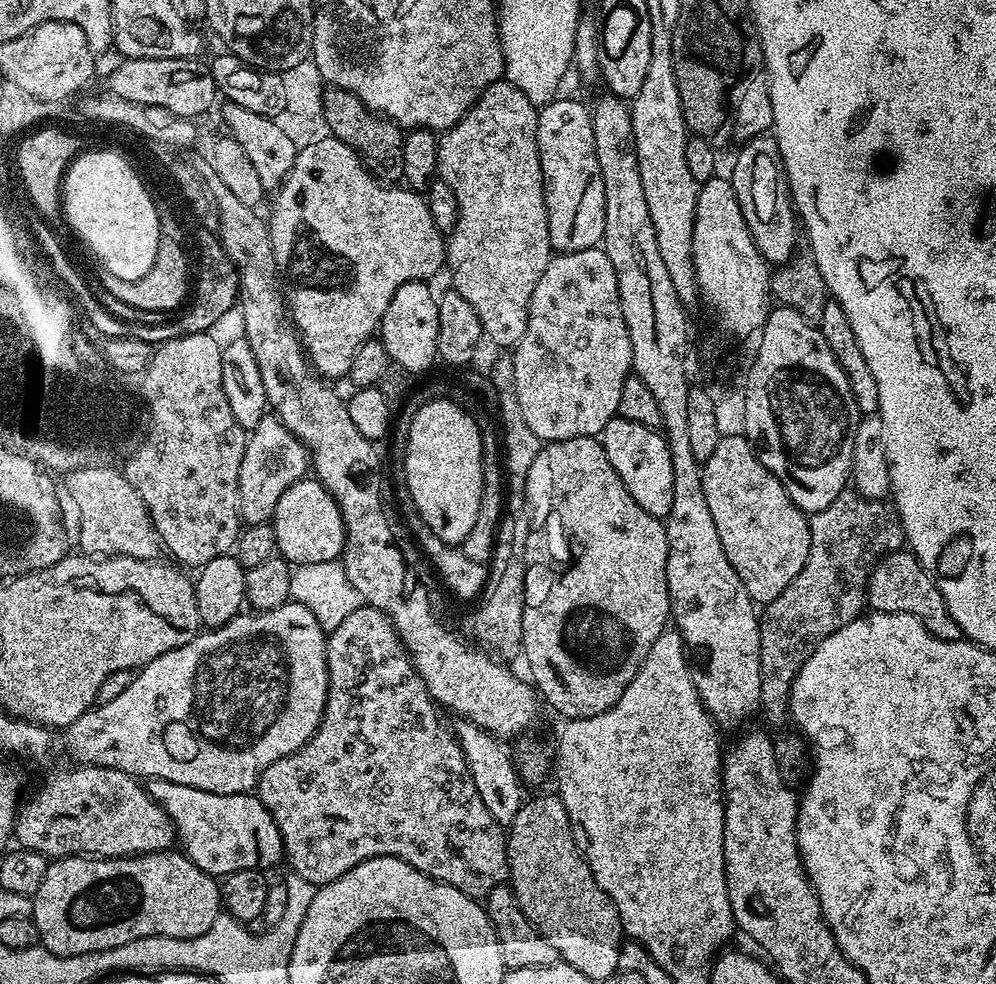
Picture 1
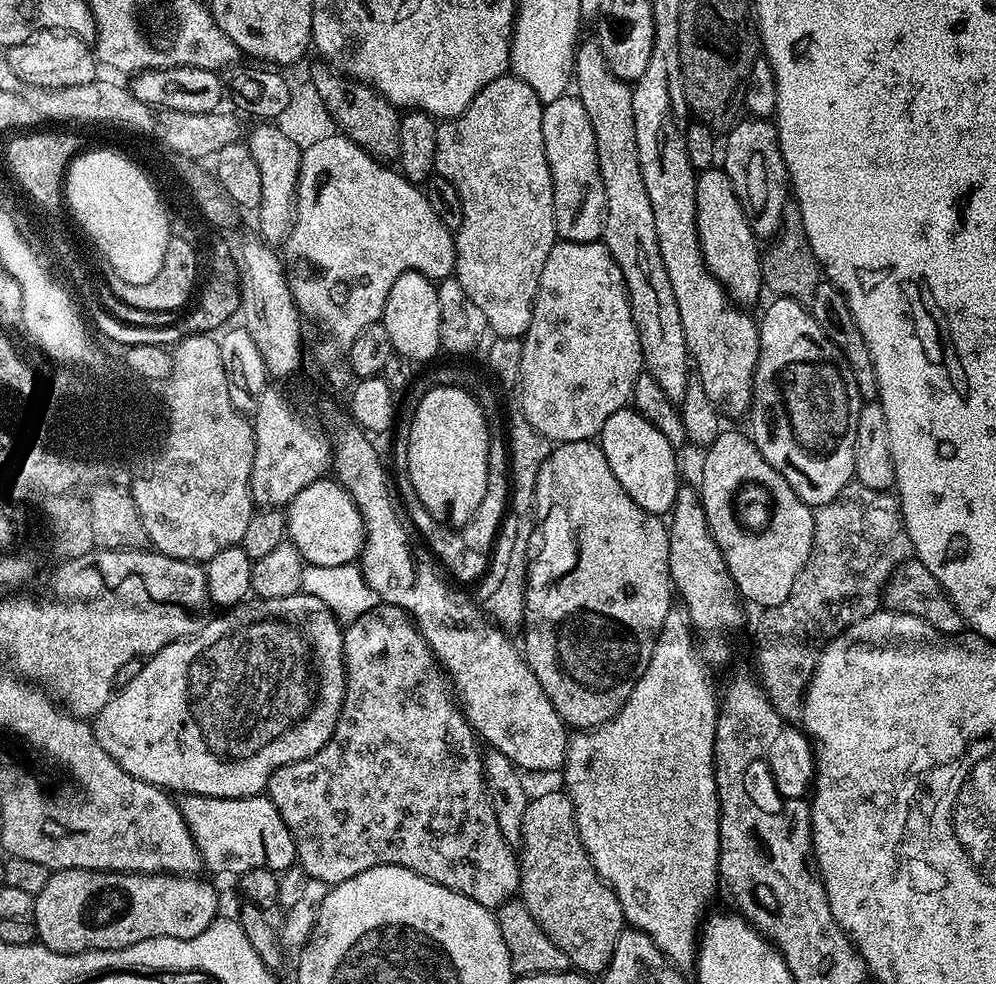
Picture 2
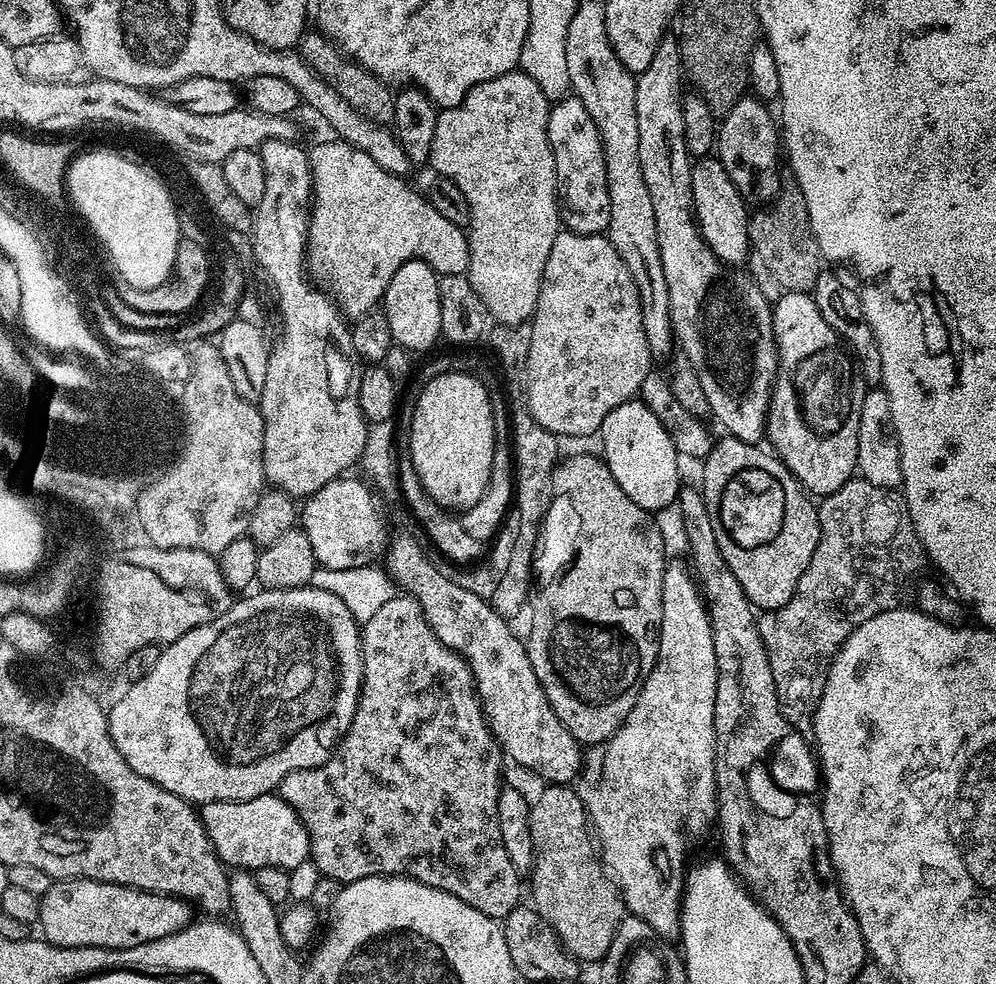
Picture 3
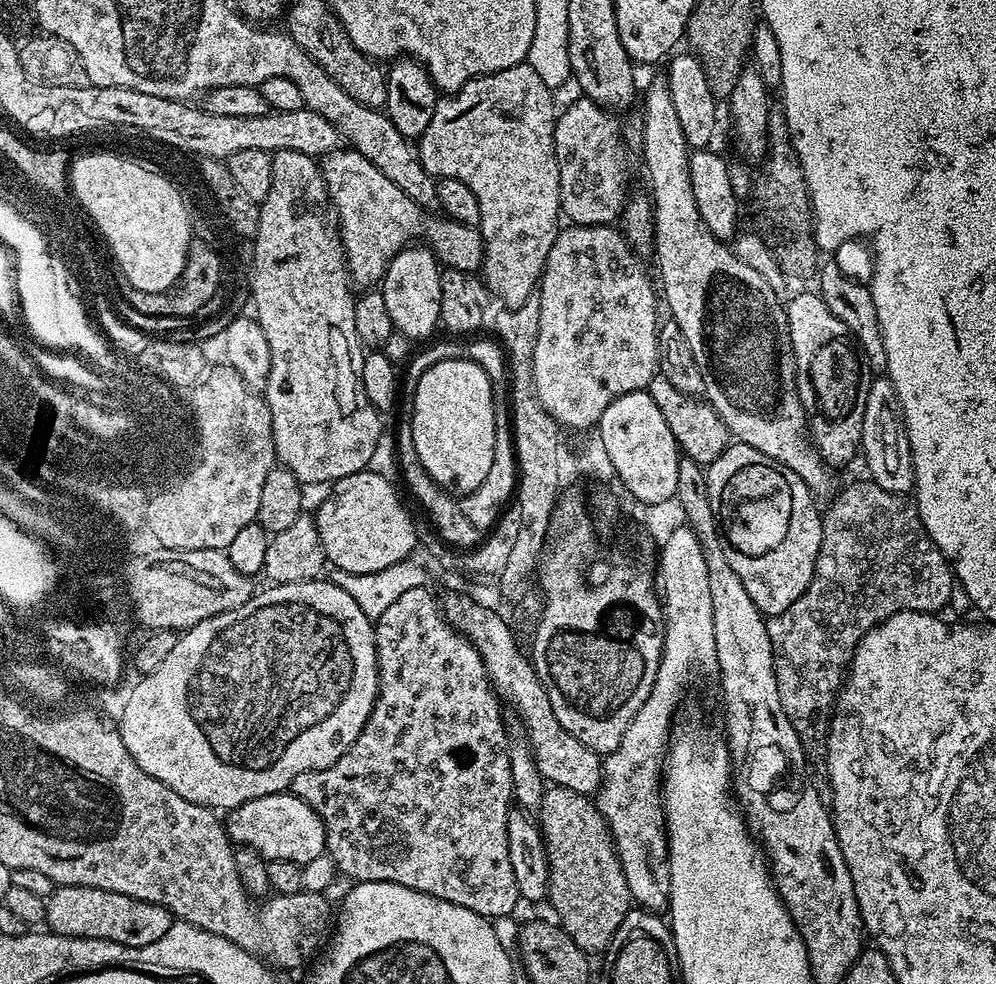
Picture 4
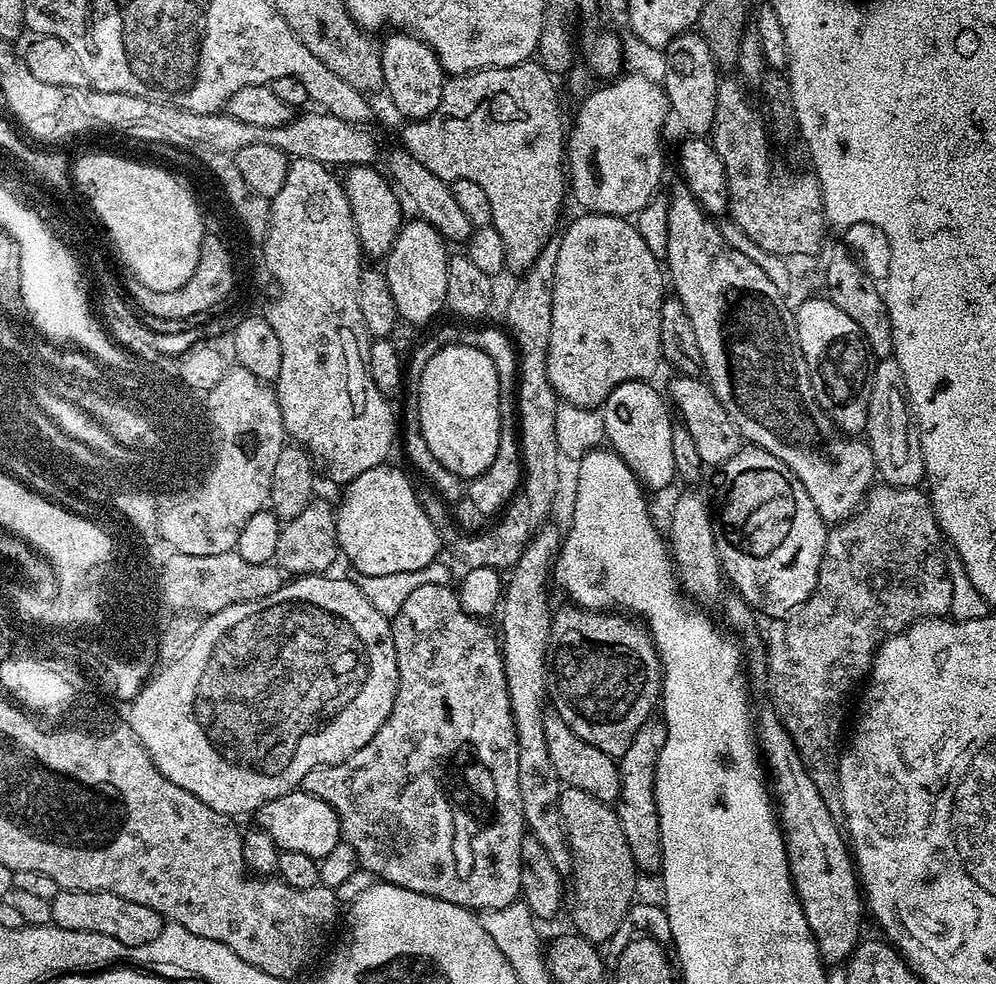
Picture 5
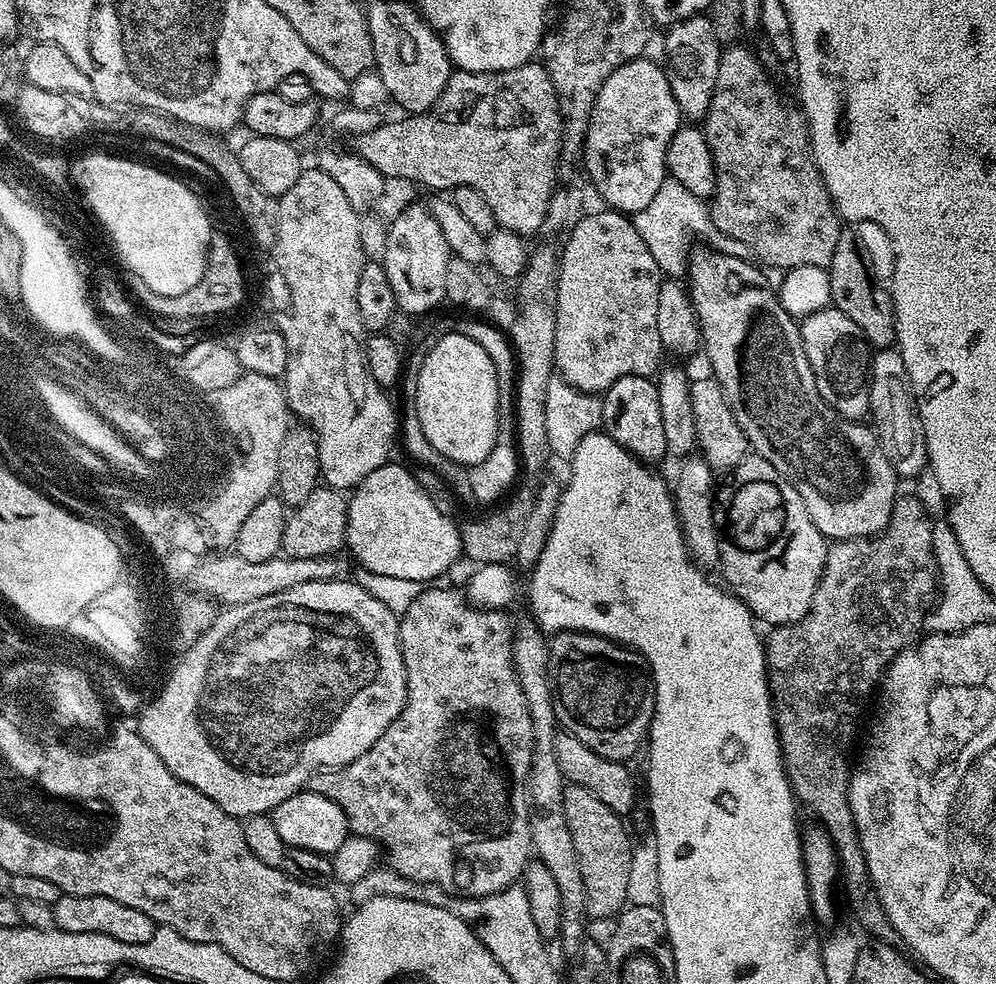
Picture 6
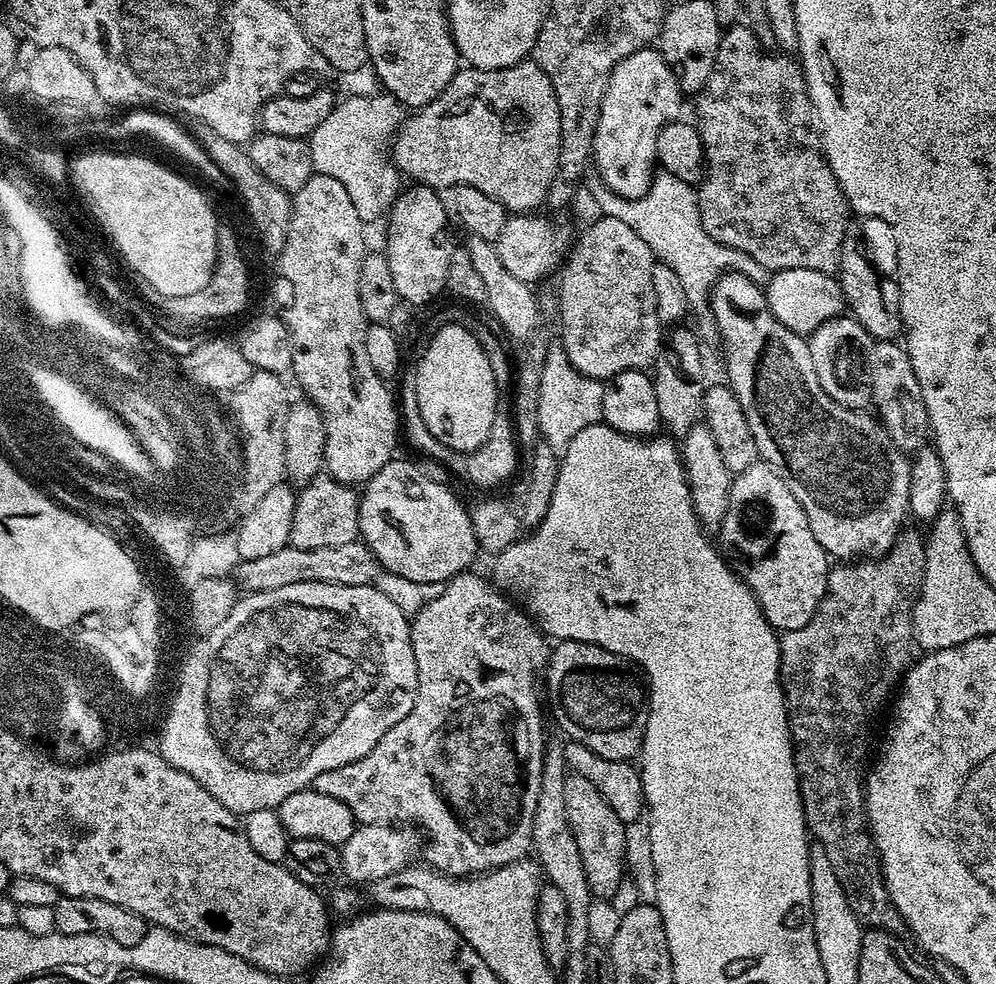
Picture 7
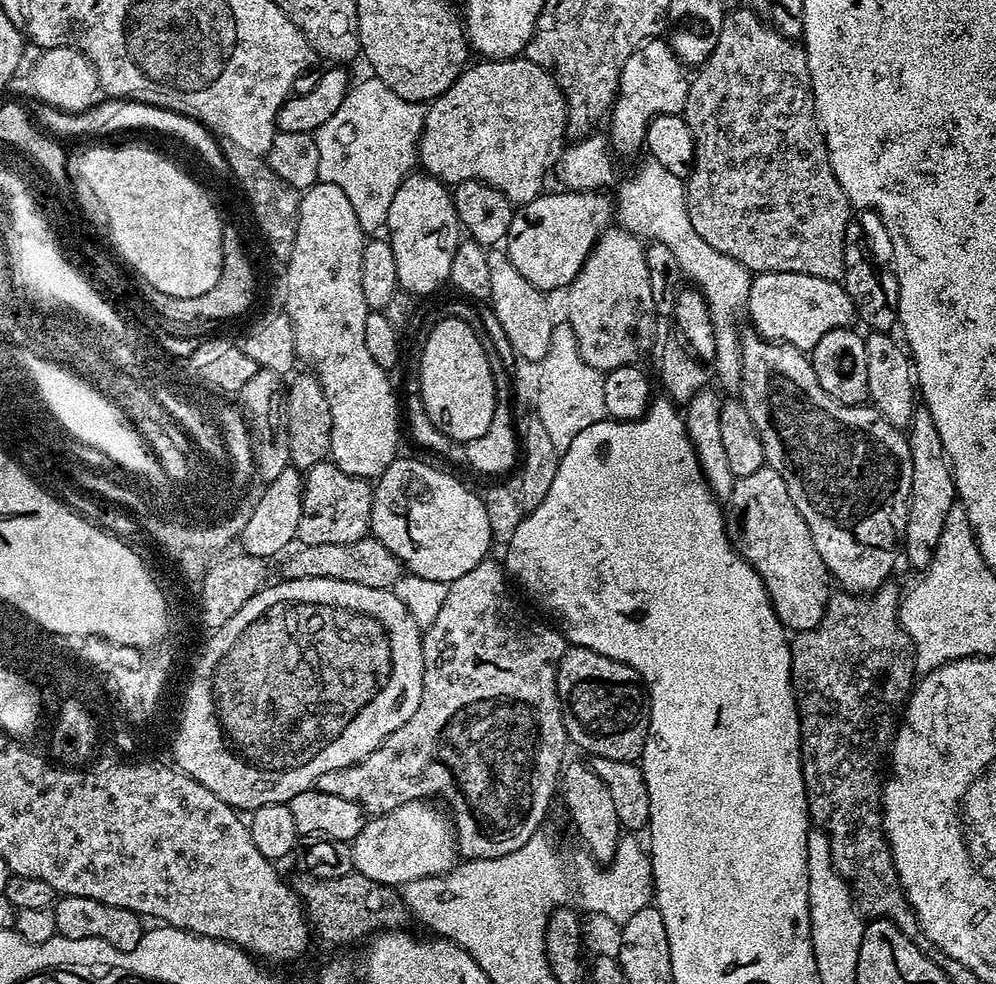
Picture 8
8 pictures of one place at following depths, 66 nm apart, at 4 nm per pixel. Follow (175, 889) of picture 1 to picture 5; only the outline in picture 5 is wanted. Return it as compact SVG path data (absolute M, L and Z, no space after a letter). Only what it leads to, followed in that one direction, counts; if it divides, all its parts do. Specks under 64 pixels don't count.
M61 891L52 899L52 923L66 930L82 930L94 934L106 934L122 946L146 946L162 934L166 923L163 916L146 906L138 906L129 900L118 898L109 892Z

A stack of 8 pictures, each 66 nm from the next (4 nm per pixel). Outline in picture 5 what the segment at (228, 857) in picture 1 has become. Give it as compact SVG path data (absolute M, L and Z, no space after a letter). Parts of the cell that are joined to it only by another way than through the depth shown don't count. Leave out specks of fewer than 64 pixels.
M287 792L282 798L274 798L261 806L258 813L260 831L270 834L280 851L298 850L298 854L310 854L319 862L336 844L341 843L340 819L335 810L322 798L314 798L309 792Z

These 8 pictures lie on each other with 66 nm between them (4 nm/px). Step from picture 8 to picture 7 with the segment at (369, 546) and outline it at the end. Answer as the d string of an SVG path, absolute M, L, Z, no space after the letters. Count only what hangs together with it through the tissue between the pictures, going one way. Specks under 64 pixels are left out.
M359 539L345 542L343 546L322 546L318 550L298 550L285 546L274 554L262 558L240 560L235 565L234 580L245 593L278 590L282 586L294 586L294 582L326 582L338 586L366 586L378 575L374 554Z

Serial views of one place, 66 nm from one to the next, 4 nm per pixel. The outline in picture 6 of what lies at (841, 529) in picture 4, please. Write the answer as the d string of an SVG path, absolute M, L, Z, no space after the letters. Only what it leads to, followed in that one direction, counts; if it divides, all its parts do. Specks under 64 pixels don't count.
M901 495L892 506L890 522L885 526L884 531L876 536L858 538L857 540L838 540L828 549L828 557L824 563L824 573L818 582L818 590L814 590L814 598L810 602L810 610L796 624L781 624L773 627L769 636L766 636L766 655L768 657L768 688L772 692L772 712L776 715L776 731L780 733L780 749L784 755L784 766L788 769L788 780L792 783L793 793L801 805L804 804L812 811L812 816L817 825L824 829L825 834L836 851L836 862L838 865L838 880L844 883L844 896L848 899L848 908L856 919L856 924L865 932L865 937L872 940L881 940L883 944L896 944L898 937L896 931L886 918L876 891L872 888L872 879L866 866L866 858L862 854L860 839L856 833L852 811L848 805L848 777L850 775L850 760L848 755L852 752L852 743L856 740L856 727L860 724L860 715L868 704L868 699L873 699L878 685L884 675L884 671L898 653L904 651L917 639L916 631L922 628L927 621L929 612L938 595L938 577L936 575L936 559L932 550L932 525L933 517L928 517L924 504L915 500L912 496Z

